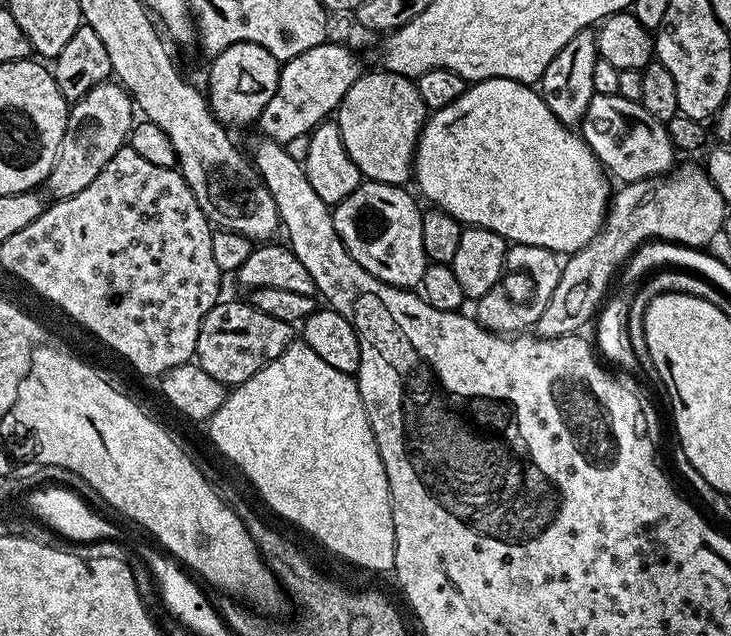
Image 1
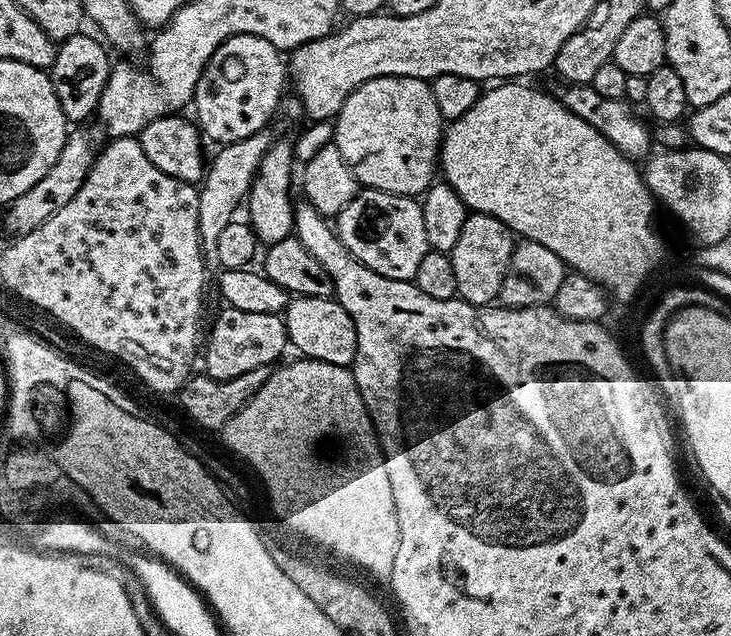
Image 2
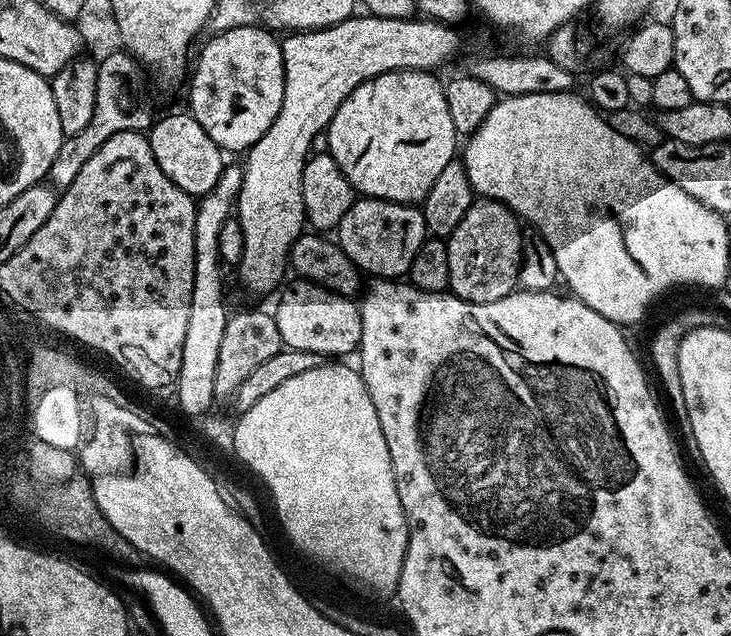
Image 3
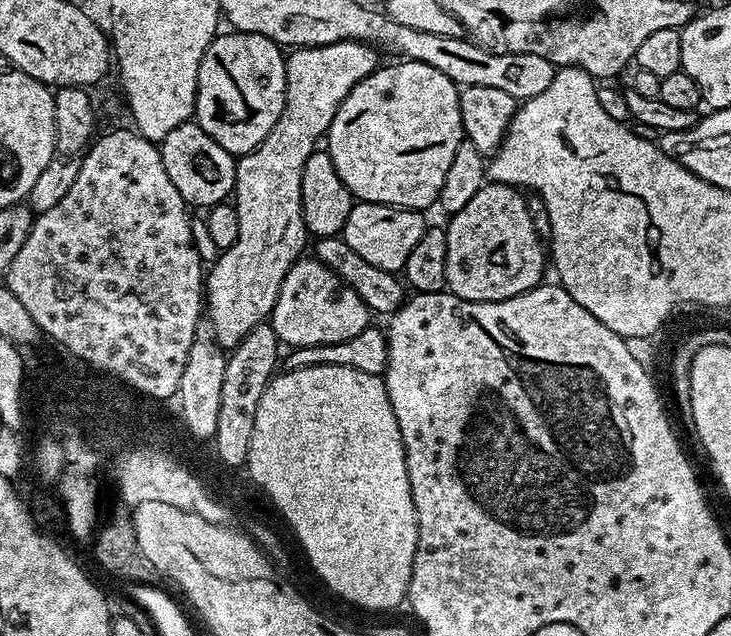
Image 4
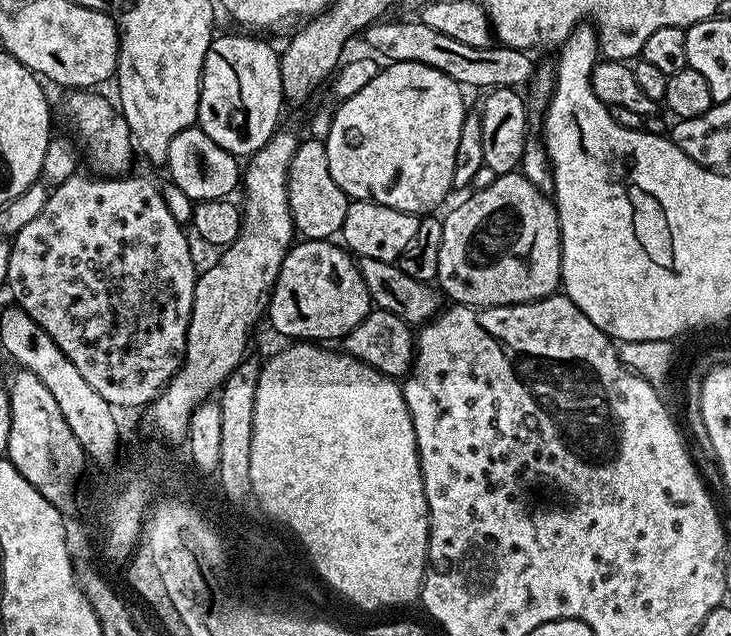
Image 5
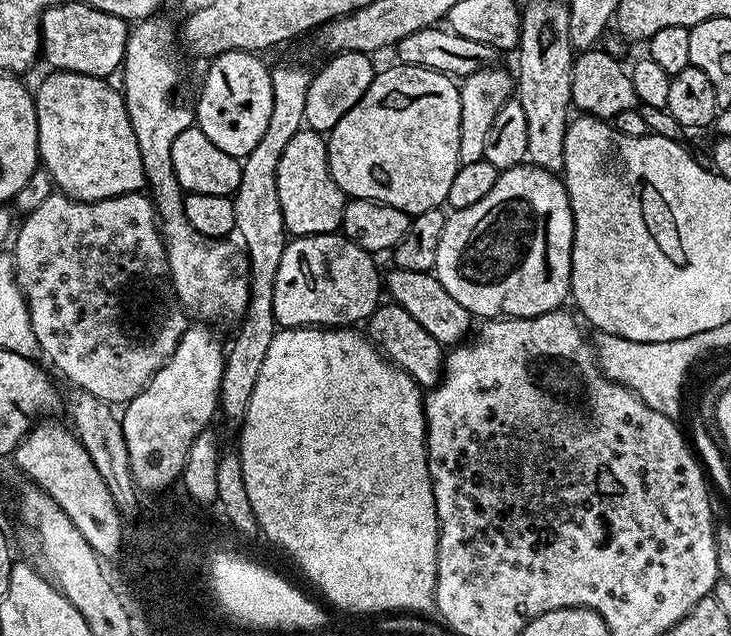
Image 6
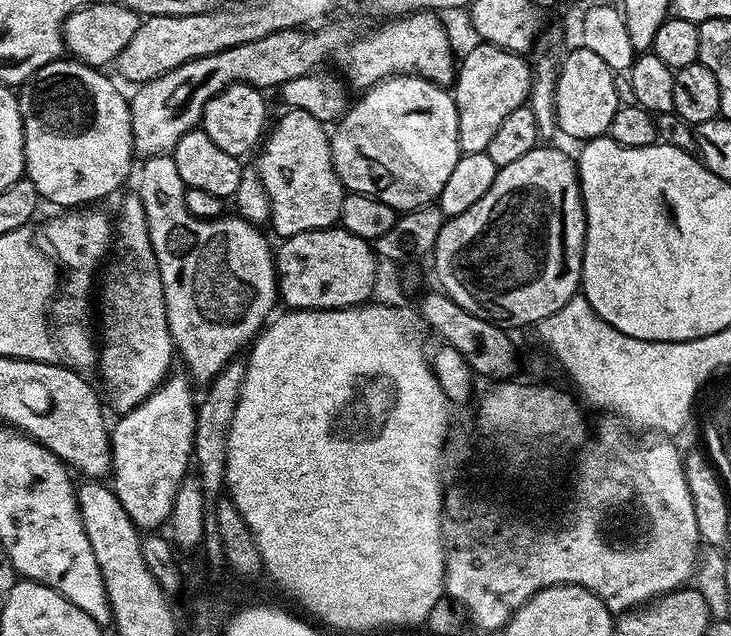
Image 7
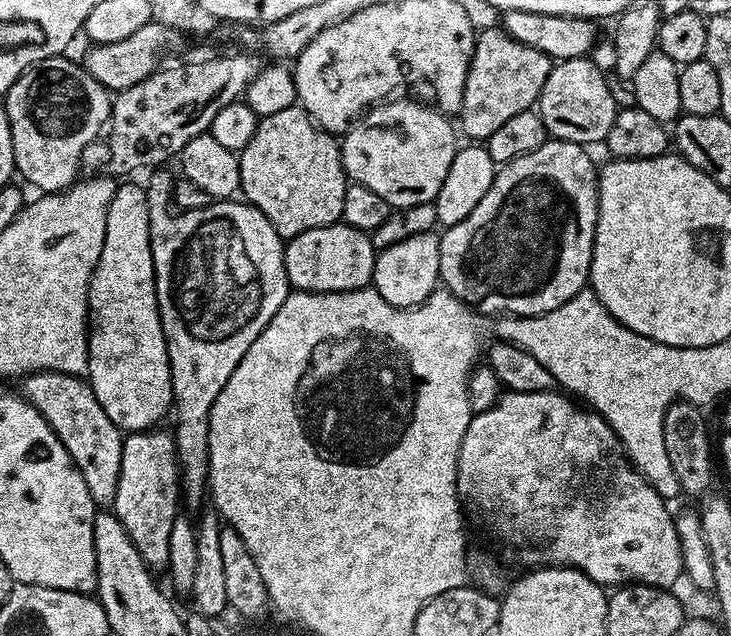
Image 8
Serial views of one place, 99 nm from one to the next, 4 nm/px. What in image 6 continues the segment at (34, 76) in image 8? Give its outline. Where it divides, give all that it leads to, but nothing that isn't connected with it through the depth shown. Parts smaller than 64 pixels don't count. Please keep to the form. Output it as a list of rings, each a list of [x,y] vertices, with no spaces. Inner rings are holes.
[[[51,71],[33,93],[35,117],[38,120],[38,140],[41,165],[47,169],[53,185],[72,200],[109,200],[126,193],[143,191],[147,187],[141,150],[134,135],[124,97],[103,77],[72,71]]]

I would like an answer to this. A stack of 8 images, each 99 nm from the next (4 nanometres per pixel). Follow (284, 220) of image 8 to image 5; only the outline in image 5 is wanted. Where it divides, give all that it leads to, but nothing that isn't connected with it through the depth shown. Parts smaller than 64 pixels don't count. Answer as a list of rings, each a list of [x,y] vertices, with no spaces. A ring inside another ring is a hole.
[[[308,138],[296,149],[288,167],[288,205],[295,231],[304,238],[332,238],[346,222],[350,198],[330,178],[330,162],[326,158],[324,141]]]

